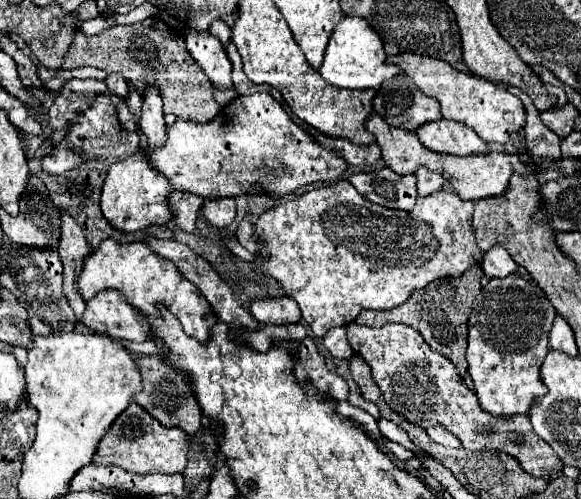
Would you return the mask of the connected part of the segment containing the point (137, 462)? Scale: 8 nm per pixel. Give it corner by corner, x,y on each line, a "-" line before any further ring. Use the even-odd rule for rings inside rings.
131,403
111,425
107,435
99,443
99,451
93,457
97,465
117,465
131,473
181,473
187,465
189,435
175,427
163,427
143,407

